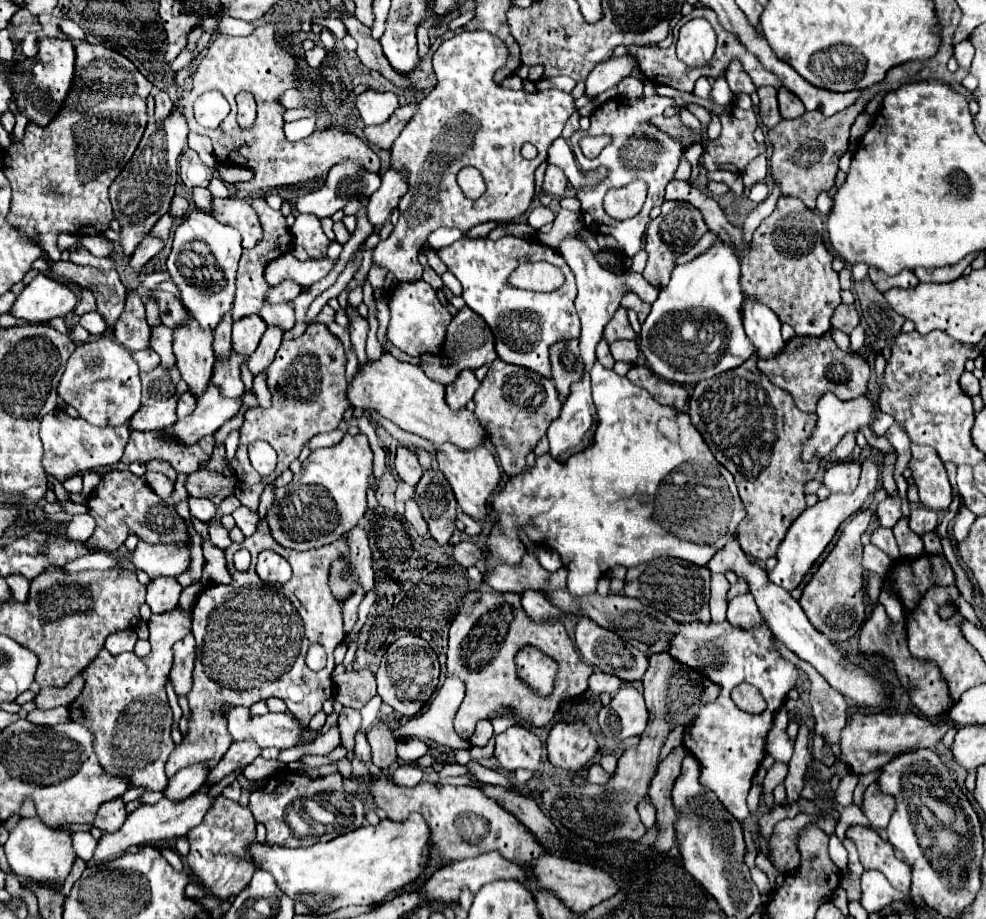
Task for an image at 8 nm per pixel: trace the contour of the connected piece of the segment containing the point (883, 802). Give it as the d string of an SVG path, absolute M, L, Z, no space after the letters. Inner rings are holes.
M872 783L866 793L864 793L864 803L862 803L864 815L870 819L874 829L884 829L890 821L890 815L894 811L894 795L886 795L880 791L876 783Z

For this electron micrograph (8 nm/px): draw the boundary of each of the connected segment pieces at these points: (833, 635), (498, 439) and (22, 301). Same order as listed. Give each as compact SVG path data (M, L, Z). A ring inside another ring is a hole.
M862 511L844 523L838 543L828 553L824 563L818 567L818 571L814 573L810 583L804 587L804 593L800 599L800 605L808 613L808 619L812 621L812 625L838 643L856 635L858 629L862 627L862 623L866 621L866 603L864 603L866 569L862 567L860 537L868 529L870 517L872 517L870 511Z
M496 359L490 365L488 375L484 377L484 381L478 387L478 393L474 395L474 403L474 413L490 431L492 445L500 459L500 465L510 477L524 471L526 455L534 451L534 447L546 435L550 423L558 419L562 409L558 391L550 379L540 377L538 373L532 373L524 367L508 365L500 359Z
M40 273L24 287L10 313L26 321L48 321L68 315L76 303L78 297L70 287Z

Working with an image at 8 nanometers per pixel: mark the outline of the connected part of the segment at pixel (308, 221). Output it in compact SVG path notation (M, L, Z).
M298 215L290 233L294 235L294 243L302 245L310 259L326 257L330 241L324 235L320 221L314 215Z

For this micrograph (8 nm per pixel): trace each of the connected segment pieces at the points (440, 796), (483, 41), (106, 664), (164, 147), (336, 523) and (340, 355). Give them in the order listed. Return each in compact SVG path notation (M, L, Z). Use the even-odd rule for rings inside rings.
M346 757L336 761L336 767L344 779L352 779L358 787L366 789L376 805L386 811L388 819L400 821L406 819L408 813L420 813L432 827L432 847L448 861L478 857L488 851L500 851L506 859L516 863L530 863L544 855L532 833L494 801L488 801L488 797L474 785L454 787L422 781L418 787L398 787L390 777L352 777L352 763Z
M464 31L444 41L434 53L432 63L438 77L438 85L418 103L418 111L402 129L400 137L394 141L392 151L390 151L392 165L396 169L410 171L408 191L398 205L400 219L394 225L394 231L390 233L390 237L386 241L380 241L374 249L374 263L392 271L398 281L408 283L408 281L418 281L422 277L418 251L420 251L420 245L426 243L430 231L436 231L440 227L456 227L462 233L468 233L474 225L480 225L486 221L506 223L526 213L534 197L534 171L542 161L546 161L546 151L550 143L556 137L560 137L576 105L570 93L564 93L558 89L526 93L526 91L510 91L496 85L492 75L496 69L500 69L506 63L506 59L508 59L506 45L498 37L490 35L488 31ZM524 143L532 143L538 149L538 155L532 161L526 161L520 155L520 147ZM466 165L476 167L486 181L486 193L474 201L468 199L456 183L456 173Z
M178 607L172 613L152 615L148 629L152 643L148 657L140 659L134 653L114 657L106 649L96 655L94 663L82 671L86 687L70 705L70 717L96 735L94 751L108 773L126 775L136 787L164 791L168 785L164 763L174 749L170 737L172 709L166 697L166 679L172 667L172 645L190 633L190 611Z
M182 109L172 111L172 115L158 123L148 123L144 137L126 167L118 173L110 185L110 201L114 207L116 221L120 223L120 247L126 257L134 253L138 243L150 233L156 221L168 213L174 195L174 185L178 179L178 159L184 153L188 137L188 125L182 117Z
M348 435L334 447L328 449L316 449L306 463L302 463L302 471L300 477L296 479L298 487L308 487L308 501L300 501L298 491L302 489L294 489L294 485L282 487L278 493L274 493L274 503L266 513L266 521L270 527L270 533L274 537L274 541L278 541L282 547L286 549L294 549L294 551L308 551L308 549L316 549L322 545L328 545L340 537L344 537L352 527L356 527L356 523L364 517L366 513L366 491L368 491L368 475L372 473L372 451L368 445L366 435ZM314 497L316 499L330 499L334 511L314 511Z
M312 323L306 327L306 331L292 341L284 341L276 353L274 363L268 367L268 387L274 393L272 395L272 407L262 409L248 409L244 415L242 425L242 437L238 451L232 459L232 469L236 473L236 479L244 485L254 483L272 483L288 465L298 459L302 447L320 433L330 433L338 427L342 421L344 411L350 407L350 401L346 399L346 355L344 347L324 325ZM264 439L272 445L272 449L278 453L278 465L272 475L260 477L254 473L254 467L248 459L248 443Z

